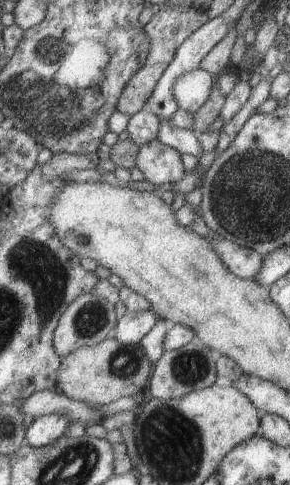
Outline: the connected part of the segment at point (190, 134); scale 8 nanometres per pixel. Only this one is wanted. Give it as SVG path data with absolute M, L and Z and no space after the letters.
M159 119L157 138L163 145L172 147L180 154L188 153L199 158L204 153L193 130L171 127L167 119Z

